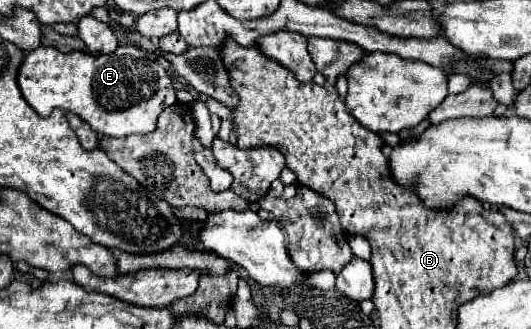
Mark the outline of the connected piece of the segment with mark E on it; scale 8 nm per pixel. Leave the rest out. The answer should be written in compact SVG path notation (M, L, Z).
M121 45L113 55L89 55L85 51L71 51L61 53L55 47L37 47L35 51L29 51L23 65L19 67L19 89L25 97L25 101L41 115L47 117L55 107L63 111L71 111L79 115L85 123L91 125L91 129L97 135L109 135L109 137L129 137L129 135L145 135L155 131L159 113L173 105L175 89L171 85L169 73L159 65L157 57L153 53L147 53L133 45Z

